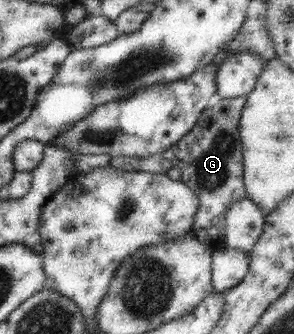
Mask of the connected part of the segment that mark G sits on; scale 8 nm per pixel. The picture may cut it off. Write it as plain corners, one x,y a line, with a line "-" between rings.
247,96
221,99
214,107
204,108
196,125
168,149
150,157
111,157
107,165
124,171
164,174
172,168
180,169
181,181
192,189
199,203
192,233
204,246
213,251
218,250
224,247
222,239
230,204
246,196
243,182
243,145
239,138
239,121
246,102

